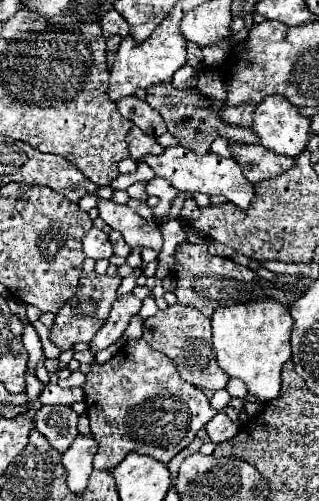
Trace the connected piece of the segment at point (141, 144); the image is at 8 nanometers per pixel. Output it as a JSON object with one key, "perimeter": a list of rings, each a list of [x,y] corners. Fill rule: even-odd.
{"perimeter":[[[131,127],[127,133],[127,145],[129,145],[129,153],[135,161],[147,157],[147,155],[161,155],[165,149],[157,143],[155,137],[145,135],[139,127]]]}

